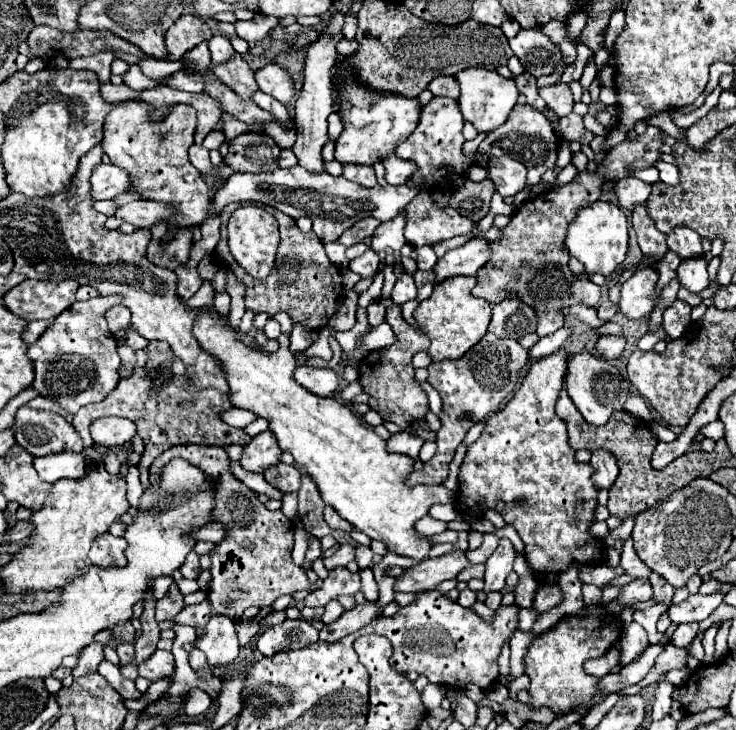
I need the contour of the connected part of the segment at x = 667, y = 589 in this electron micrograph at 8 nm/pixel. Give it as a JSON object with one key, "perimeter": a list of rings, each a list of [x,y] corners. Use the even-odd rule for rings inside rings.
{"perimeter":[[[651,574],[651,586],[653,586],[653,600],[659,602],[659,604],[667,604],[669,606],[675,588],[665,578],[661,578],[657,574]]]}

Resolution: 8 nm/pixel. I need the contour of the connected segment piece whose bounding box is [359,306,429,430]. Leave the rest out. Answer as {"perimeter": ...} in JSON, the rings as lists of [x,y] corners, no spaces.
{"perimeter":[[[389,306],[387,308],[387,324],[393,328],[393,332],[397,336],[397,344],[369,352],[361,360],[359,382],[361,382],[363,390],[371,396],[369,406],[373,410],[377,410],[383,416],[383,420],[389,420],[389,422],[393,422],[405,430],[413,422],[425,418],[425,414],[429,412],[427,394],[415,382],[415,368],[411,364],[411,358],[415,352],[429,348],[429,338],[423,332],[417,332],[413,326],[409,326],[403,320],[401,306]]]}

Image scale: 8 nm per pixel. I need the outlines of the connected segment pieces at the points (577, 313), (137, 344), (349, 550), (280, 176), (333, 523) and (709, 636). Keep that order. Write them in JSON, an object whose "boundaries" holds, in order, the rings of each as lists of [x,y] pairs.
{"boundaries":[[[[577,304],[577,306],[569,306],[569,308],[561,308],[563,316],[565,318],[577,318],[581,320],[583,324],[587,324],[589,328],[599,328],[603,322],[597,318],[597,312],[595,308],[589,308],[589,306],[583,306],[583,304]]],[[[129,324],[129,328],[127,328],[127,344],[129,344],[133,350],[139,350],[139,348],[145,348],[145,346],[147,346],[147,340],[137,334],[137,330],[135,330],[133,324]]],[[[343,544],[333,556],[323,558],[323,564],[325,564],[327,570],[333,570],[337,566],[347,566],[353,560],[355,560],[355,548],[351,544]]],[[[291,166],[291,168],[279,168],[275,172],[265,174],[233,174],[227,178],[227,182],[217,190],[215,194],[215,212],[219,214],[221,208],[229,202],[259,202],[265,206],[273,206],[279,212],[297,218],[311,218],[313,220],[313,232],[319,236],[319,240],[337,240],[347,228],[351,228],[361,218],[373,216],[381,218],[383,222],[393,220],[397,212],[409,204],[409,200],[417,194],[417,188],[409,186],[375,186],[375,188],[361,188],[359,184],[353,184],[345,180],[343,176],[331,176],[329,172],[309,172],[305,168]]],[[[325,506],[325,522],[331,528],[339,528],[339,530],[345,530],[345,532],[351,532],[353,530],[353,526],[347,520],[343,520],[331,506]]],[[[714,624],[705,632],[705,636],[703,636],[703,648],[705,651],[705,655],[703,660],[705,660],[705,664],[713,664],[715,660],[713,660],[713,654],[715,654],[715,636],[719,630],[719,625]]]]}

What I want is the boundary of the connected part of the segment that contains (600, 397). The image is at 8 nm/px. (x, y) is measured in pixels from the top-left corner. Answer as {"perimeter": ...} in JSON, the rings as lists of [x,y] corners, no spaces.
{"perimeter":[[[573,354],[569,368],[567,368],[567,380],[565,388],[569,392],[569,398],[579,408],[583,418],[593,426],[605,426],[607,420],[623,410],[623,404],[627,400],[627,394],[631,392],[629,380],[607,360],[601,360],[597,356],[589,354]]]}

